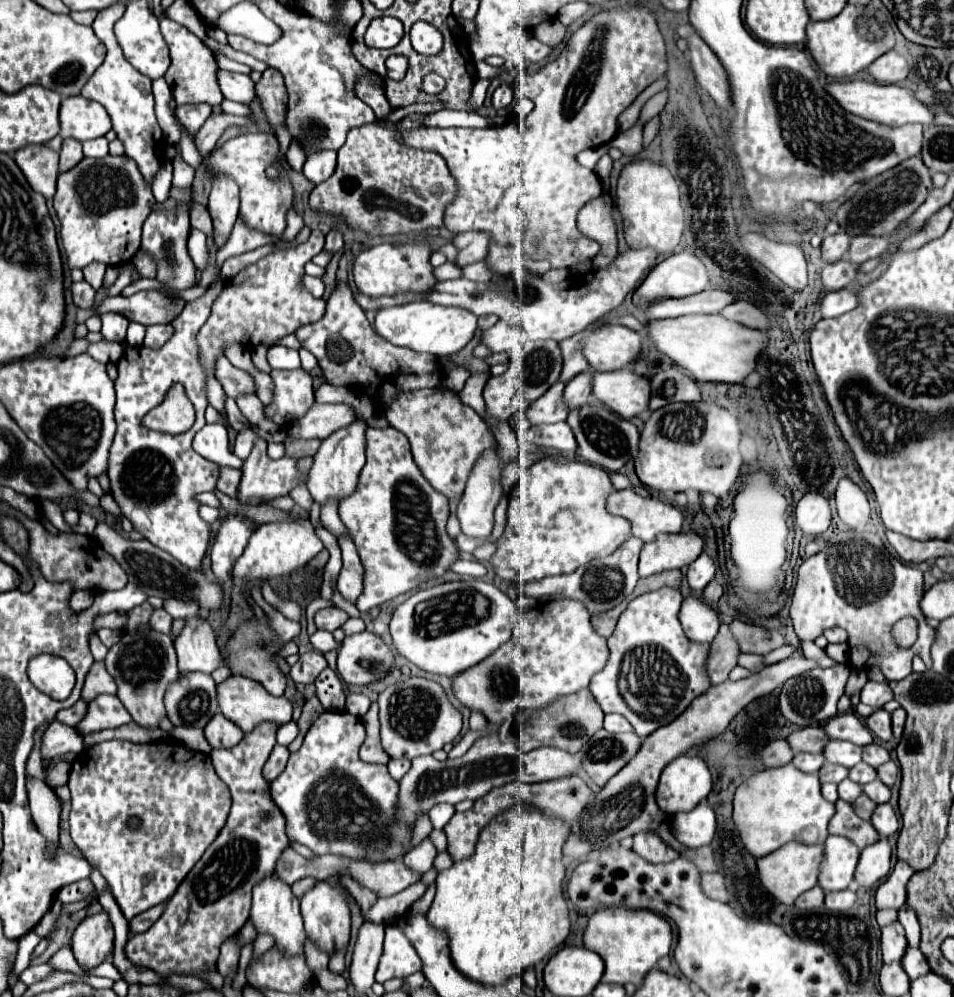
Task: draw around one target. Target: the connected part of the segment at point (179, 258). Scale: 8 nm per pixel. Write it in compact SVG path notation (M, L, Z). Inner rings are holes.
M171 188L169 196L179 200L183 204L183 208L179 208L179 212L151 212L149 214L149 218L143 224L141 252L149 254L155 260L155 264L157 264L155 280L167 288L165 294L171 296L171 298L177 298L177 294L173 294L169 290L173 290L173 288L185 290L185 288L193 288L197 284L197 280L195 280L197 268L195 268L195 264L189 256L189 250L187 250L187 238L189 238L191 226L189 226L189 214L187 214L187 208L185 208L185 202L189 202L193 198L193 192L191 190L177 192L177 190Z

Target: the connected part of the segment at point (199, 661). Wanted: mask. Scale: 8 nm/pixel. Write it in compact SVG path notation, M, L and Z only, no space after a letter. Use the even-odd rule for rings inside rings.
M165 600L163 606L173 618L185 618L187 624L175 640L175 650L179 658L179 672L205 672L211 674L223 666L215 636L207 620L197 618L197 604L181 604L179 600Z

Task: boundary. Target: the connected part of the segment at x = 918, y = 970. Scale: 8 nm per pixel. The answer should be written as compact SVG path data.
M911 946L907 948L907 956L903 958L901 964L903 964L903 970L907 972L907 976L909 976L911 980L915 980L915 978L931 972L925 956L923 956L917 948L911 948Z

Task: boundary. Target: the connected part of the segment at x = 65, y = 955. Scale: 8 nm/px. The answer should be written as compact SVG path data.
M65 944L55 956L51 956L49 964L53 964L55 968L59 968L59 971L73 972L73 974L77 974L81 977L86 976L86 972L82 968L79 968L79 964L77 960L75 960L75 956L73 956L69 944Z

